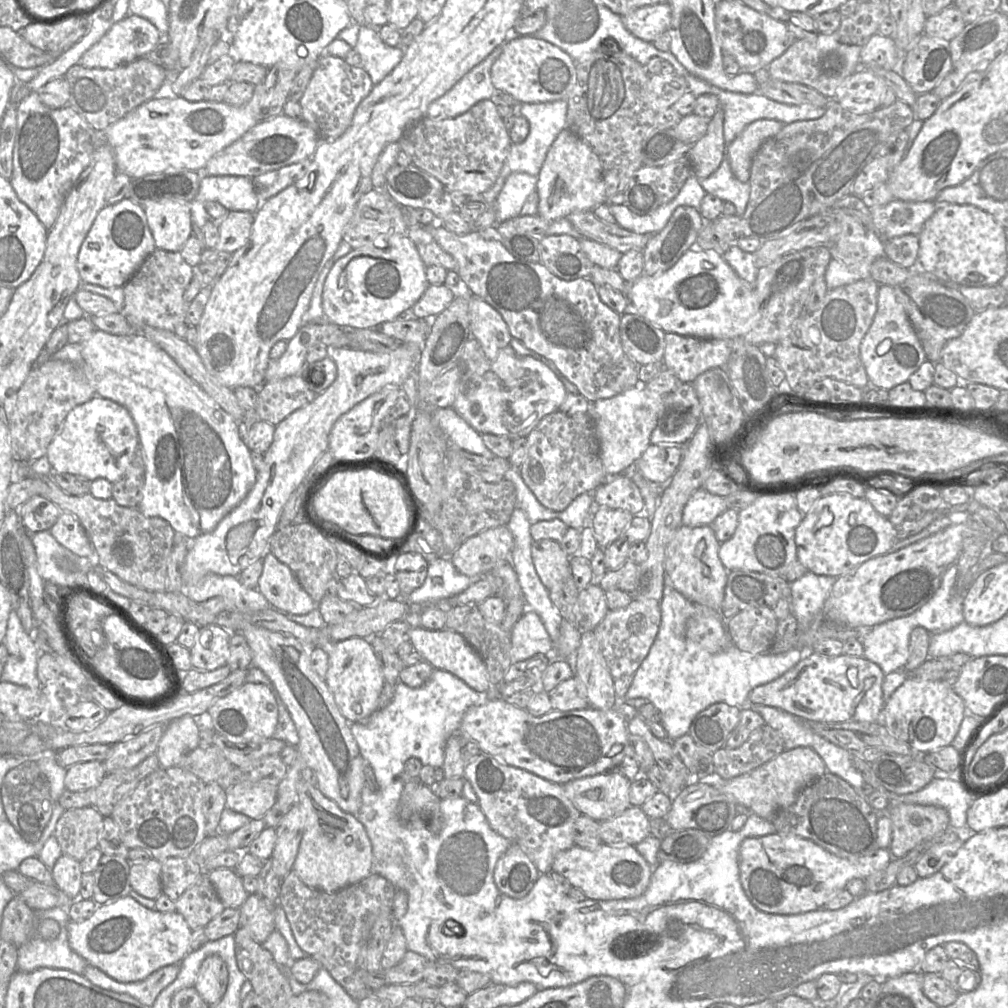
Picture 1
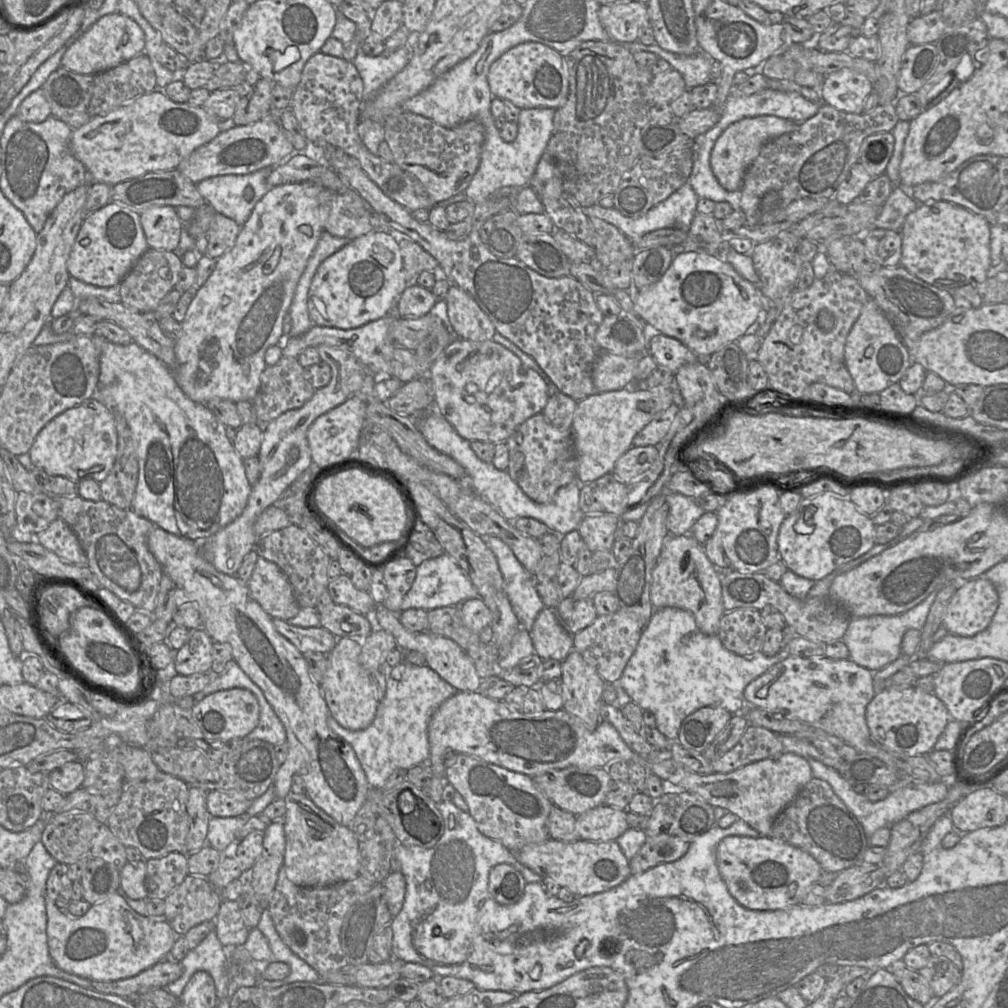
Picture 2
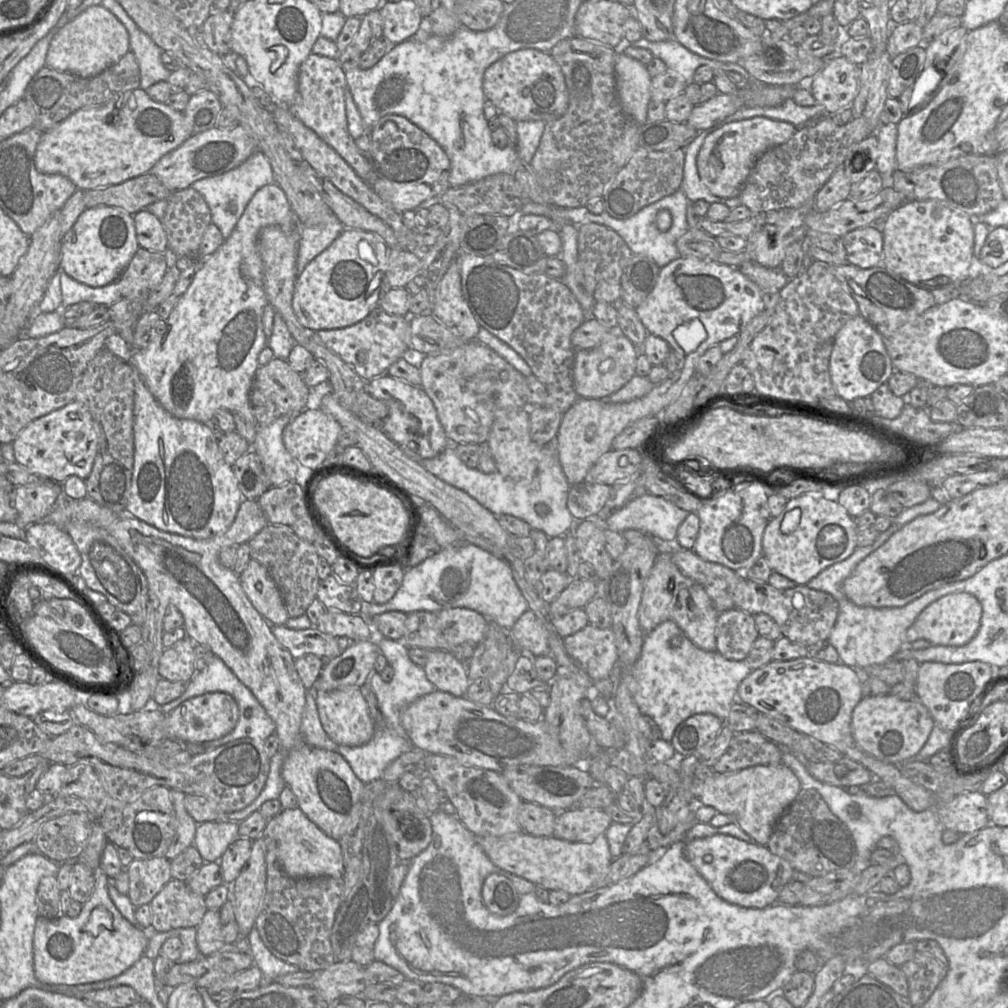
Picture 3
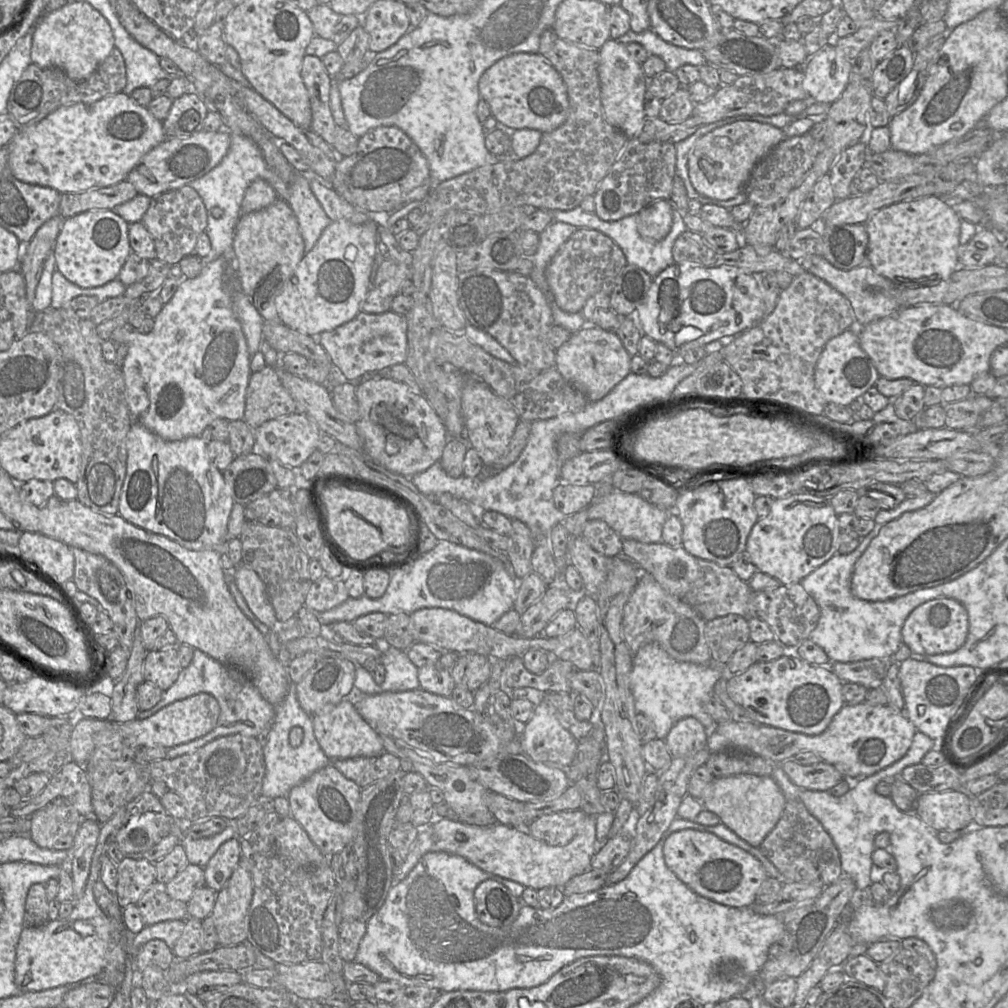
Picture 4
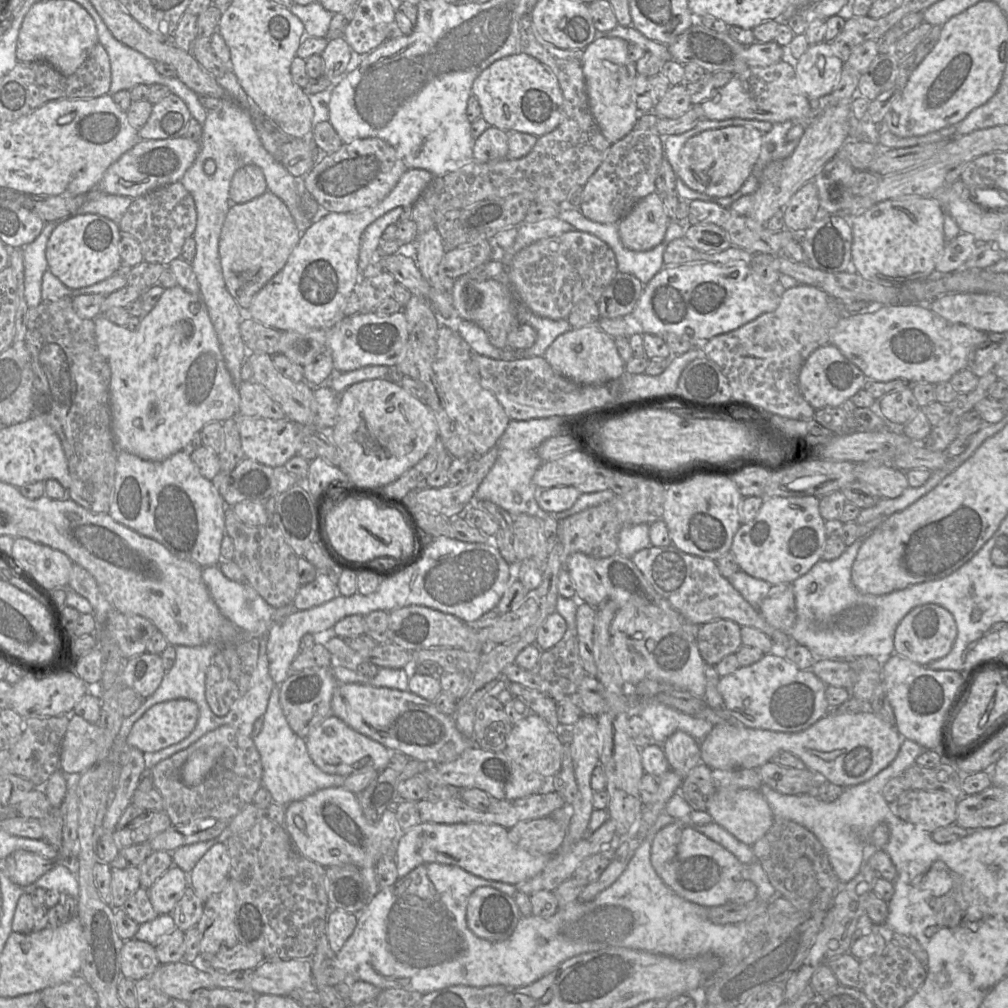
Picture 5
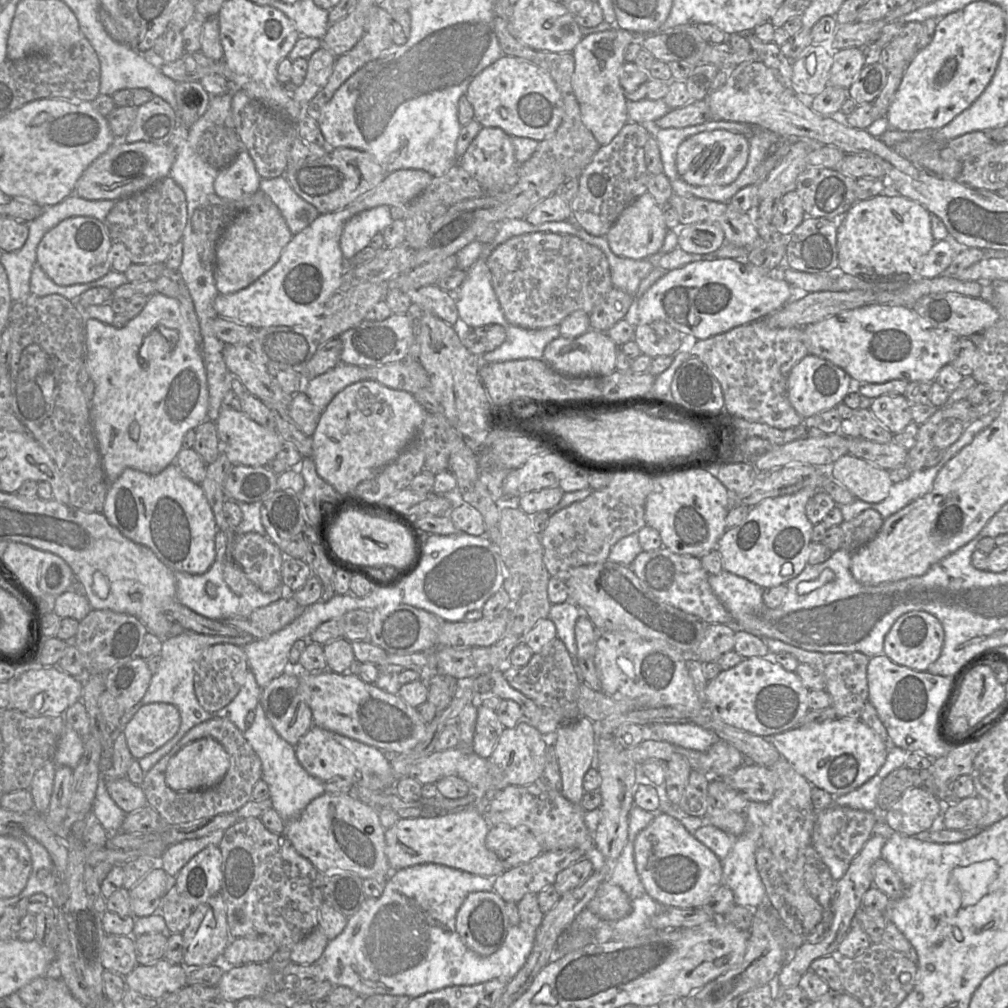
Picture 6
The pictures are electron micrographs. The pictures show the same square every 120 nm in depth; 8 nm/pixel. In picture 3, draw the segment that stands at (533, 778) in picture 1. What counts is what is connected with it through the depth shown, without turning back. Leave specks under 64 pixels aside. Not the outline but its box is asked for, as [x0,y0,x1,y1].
[424,754,523,837]

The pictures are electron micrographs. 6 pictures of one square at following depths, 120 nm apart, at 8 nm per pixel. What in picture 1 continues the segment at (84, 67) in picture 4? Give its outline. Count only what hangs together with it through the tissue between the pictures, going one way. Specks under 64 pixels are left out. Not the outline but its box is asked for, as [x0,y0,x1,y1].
[79,15,160,69]

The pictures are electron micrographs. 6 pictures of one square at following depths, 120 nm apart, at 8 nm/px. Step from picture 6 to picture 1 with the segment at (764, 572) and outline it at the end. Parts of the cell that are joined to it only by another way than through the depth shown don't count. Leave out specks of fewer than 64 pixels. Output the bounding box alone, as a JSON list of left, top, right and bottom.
[795,493,897,577]

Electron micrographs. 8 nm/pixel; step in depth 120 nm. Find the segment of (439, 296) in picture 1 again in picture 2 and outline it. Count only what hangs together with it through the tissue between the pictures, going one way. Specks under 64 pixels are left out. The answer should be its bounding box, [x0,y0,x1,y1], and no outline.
[396,285,437,318]

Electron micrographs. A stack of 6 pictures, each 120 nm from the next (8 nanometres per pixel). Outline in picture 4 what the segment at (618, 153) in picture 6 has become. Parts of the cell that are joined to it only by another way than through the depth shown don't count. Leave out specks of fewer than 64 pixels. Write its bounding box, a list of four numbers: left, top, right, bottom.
[593,138,676,221]

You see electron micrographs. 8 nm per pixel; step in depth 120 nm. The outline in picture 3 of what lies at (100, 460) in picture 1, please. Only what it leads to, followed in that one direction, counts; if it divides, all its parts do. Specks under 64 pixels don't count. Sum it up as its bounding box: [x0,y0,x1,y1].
[11,401,102,483]

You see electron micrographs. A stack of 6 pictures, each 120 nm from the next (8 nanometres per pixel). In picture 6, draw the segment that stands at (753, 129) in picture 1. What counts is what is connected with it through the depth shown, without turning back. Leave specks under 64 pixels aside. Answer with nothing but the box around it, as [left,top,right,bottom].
[676,129,748,186]

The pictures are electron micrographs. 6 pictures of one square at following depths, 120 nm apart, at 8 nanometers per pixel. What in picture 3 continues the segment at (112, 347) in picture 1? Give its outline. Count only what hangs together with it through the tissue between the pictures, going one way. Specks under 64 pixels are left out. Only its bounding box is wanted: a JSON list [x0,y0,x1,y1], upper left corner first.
[126,366,243,540]

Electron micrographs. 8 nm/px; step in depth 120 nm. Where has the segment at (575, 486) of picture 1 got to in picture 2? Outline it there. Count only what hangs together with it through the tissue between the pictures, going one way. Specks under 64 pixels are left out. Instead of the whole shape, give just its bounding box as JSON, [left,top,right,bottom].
[505,413,578,504]

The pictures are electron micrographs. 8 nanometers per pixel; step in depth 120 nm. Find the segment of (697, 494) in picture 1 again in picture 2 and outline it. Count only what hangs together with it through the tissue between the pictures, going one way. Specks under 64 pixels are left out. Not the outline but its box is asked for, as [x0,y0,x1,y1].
[664,491,704,536]

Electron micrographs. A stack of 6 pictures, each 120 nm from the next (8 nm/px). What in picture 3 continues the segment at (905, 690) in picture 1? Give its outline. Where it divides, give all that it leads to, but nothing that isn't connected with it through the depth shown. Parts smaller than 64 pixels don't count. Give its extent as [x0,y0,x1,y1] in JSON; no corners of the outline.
[851,694,935,764]

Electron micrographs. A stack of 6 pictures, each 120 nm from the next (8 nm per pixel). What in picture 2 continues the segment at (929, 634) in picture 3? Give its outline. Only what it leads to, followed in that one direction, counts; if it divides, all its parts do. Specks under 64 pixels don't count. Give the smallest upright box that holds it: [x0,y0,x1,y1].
[942,579,998,636]

